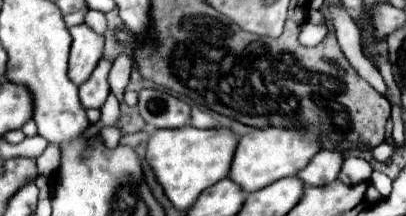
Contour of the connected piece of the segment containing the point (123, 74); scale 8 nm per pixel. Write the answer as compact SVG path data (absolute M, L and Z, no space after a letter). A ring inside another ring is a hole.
M122 53L114 59L114 65L112 65L112 71L110 71L110 77L108 77L108 83L110 83L110 91L122 101L124 97L124 89L130 81L130 71L132 71L132 65L134 65L134 59L128 55L128 53Z

